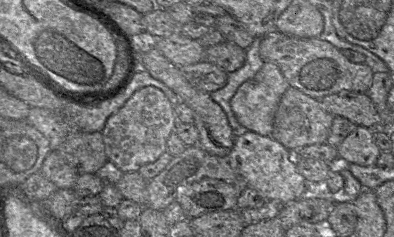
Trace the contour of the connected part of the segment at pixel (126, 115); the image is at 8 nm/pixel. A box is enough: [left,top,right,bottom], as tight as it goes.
[101,86,176,173]

